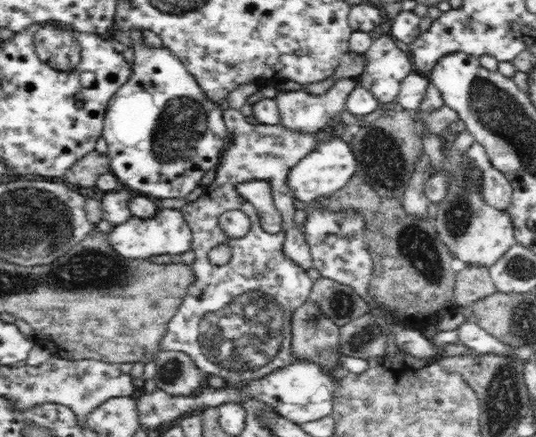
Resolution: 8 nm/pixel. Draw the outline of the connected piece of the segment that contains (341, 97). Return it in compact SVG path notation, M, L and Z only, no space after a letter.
M348 77L337 80L330 90L321 95L310 95L304 89L276 90L274 100L279 105L281 124L296 132L318 132L318 130L322 130L332 116L346 110L347 98L356 86L358 86L357 78Z

